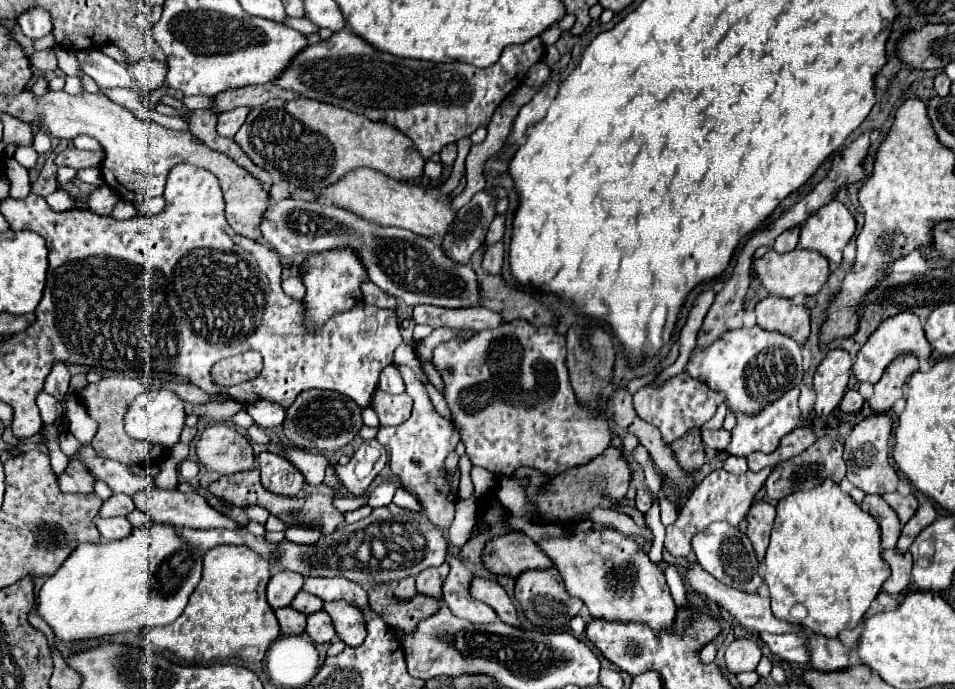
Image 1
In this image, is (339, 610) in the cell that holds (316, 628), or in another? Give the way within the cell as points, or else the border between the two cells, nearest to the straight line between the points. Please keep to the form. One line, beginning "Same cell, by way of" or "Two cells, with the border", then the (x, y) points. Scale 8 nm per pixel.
Two cells, with the border (323, 610), (325, 610), (331, 616), (333, 627), (336, 631), (336, 636)

